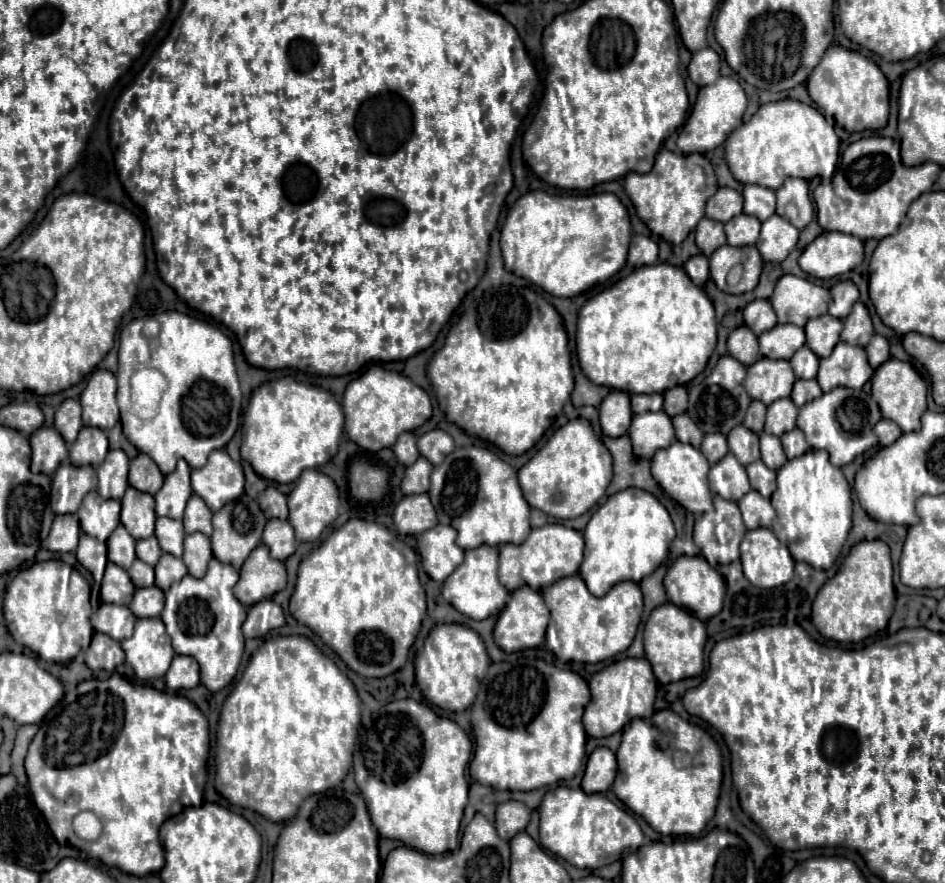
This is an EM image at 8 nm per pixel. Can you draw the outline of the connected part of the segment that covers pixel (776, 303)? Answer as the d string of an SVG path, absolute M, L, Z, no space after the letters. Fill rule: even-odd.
M783 275L777 281L775 293L769 301L777 313L779 323L793 323L805 327L809 319L827 313L829 291L807 279Z

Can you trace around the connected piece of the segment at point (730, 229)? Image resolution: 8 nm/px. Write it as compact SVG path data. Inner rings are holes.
M745 213L733 217L725 223L725 235L727 243L731 247L743 247L743 245L755 245L757 233L761 229L761 221L757 217L749 217Z

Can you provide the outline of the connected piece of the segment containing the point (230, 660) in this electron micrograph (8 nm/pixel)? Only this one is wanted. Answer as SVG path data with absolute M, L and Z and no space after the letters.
M217 559L209 561L209 571L203 579L185 575L179 583L173 583L165 593L165 609L161 621L173 641L177 655L191 655L201 669L201 683L209 691L221 691L237 675L245 641L241 625L247 617L247 607L237 601L233 587L239 579L239 571Z

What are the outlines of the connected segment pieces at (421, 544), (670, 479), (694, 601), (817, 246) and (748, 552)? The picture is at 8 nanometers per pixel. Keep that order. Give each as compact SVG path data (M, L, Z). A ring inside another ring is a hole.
M437 525L417 539L417 549L425 573L435 581L445 581L463 561L463 549L455 543L457 531L451 525Z
M675 441L673 445L659 449L655 457L651 459L651 473L655 481L669 493L679 505L683 505L687 511L701 515L713 511L713 495L709 491L709 461L705 461L703 453L699 449L693 449L693 445L685 445L681 441Z
M679 557L665 575L665 589L667 589L667 597L673 605L687 609L689 613L693 613L697 619L707 621L711 617L715 617L721 609L723 609L723 597L725 597L725 579L701 557Z
M845 233L819 235L801 255L799 265L817 279L843 275L863 261L863 241Z
M771 529L747 531L741 541L741 563L745 579L761 589L785 585L795 567L787 545L779 543Z

